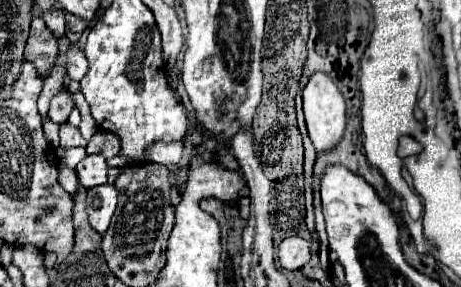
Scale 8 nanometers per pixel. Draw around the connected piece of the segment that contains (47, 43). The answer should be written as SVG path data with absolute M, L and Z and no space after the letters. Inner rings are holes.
M41 17L31 21L31 33L25 45L25 61L37 67L41 77L47 77L57 59L57 37L47 29Z

